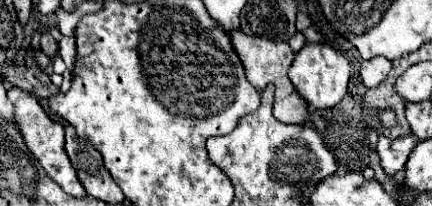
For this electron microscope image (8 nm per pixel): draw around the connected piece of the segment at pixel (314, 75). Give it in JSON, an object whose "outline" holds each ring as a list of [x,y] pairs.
{"outline":[[[306,43],[294,57],[294,63],[288,71],[288,77],[292,79],[292,85],[296,91],[316,109],[334,107],[340,103],[340,99],[346,95],[348,81],[350,81],[350,63],[348,59],[324,43]]]}

